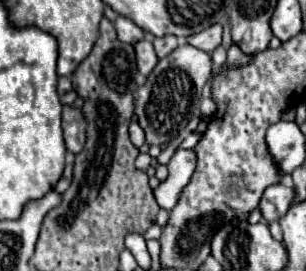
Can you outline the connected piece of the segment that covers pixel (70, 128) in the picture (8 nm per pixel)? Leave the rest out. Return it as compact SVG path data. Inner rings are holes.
M63 107L63 137L69 151L79 153L85 143L85 119L79 109Z

